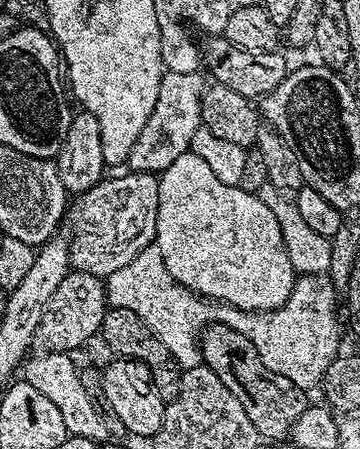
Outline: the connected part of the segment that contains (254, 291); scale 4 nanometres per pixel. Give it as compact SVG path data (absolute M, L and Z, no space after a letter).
M190 152L177 156L177 160L158 175L158 180L159 207L154 245L159 246L166 268L180 285L192 294L246 311L279 309L290 299L297 273L289 262L276 217L257 194L245 192L239 185L221 184L205 160Z

